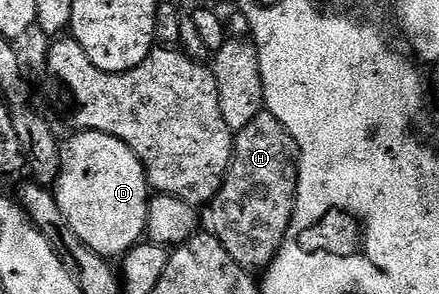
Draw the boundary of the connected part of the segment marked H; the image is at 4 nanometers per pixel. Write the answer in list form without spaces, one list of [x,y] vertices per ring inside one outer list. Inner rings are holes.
[[[267,110],[261,111],[251,125],[236,132],[233,140],[233,160],[225,174],[223,185],[212,201],[209,223],[212,235],[235,257],[235,261],[246,269],[264,269],[279,253],[287,229],[294,222],[293,205],[297,201],[297,142],[287,133],[284,125]]]

